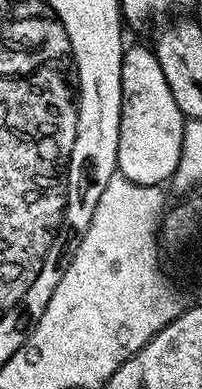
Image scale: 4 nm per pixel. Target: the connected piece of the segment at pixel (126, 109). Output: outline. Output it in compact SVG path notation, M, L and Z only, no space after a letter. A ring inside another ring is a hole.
M127 47L122 60L122 108L120 109L117 171L128 180L147 186L167 183L177 168L184 143L186 119L162 73L151 47Z

